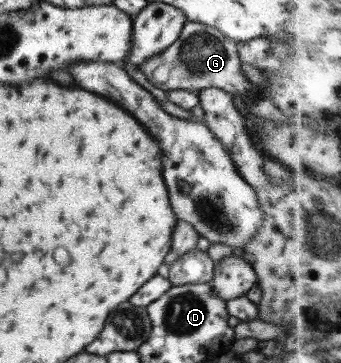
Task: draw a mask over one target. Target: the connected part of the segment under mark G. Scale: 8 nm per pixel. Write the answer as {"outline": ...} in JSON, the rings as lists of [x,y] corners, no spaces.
{"outline":[[[185,21],[178,38],[162,54],[157,54],[142,63],[138,69],[145,78],[163,92],[169,90],[189,90],[192,92],[207,88],[217,88],[238,96],[252,92],[252,83],[239,69],[237,45],[220,31],[203,23]]]}

